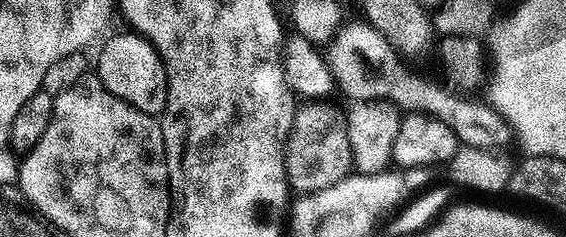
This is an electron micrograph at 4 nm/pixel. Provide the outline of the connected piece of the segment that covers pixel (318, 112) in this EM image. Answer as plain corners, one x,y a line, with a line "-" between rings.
305,100
293,111
289,138
285,141
285,171
290,187
301,194
314,194
316,190
331,188
339,180
348,178
353,170
351,144
347,140
346,115
341,114
329,100

